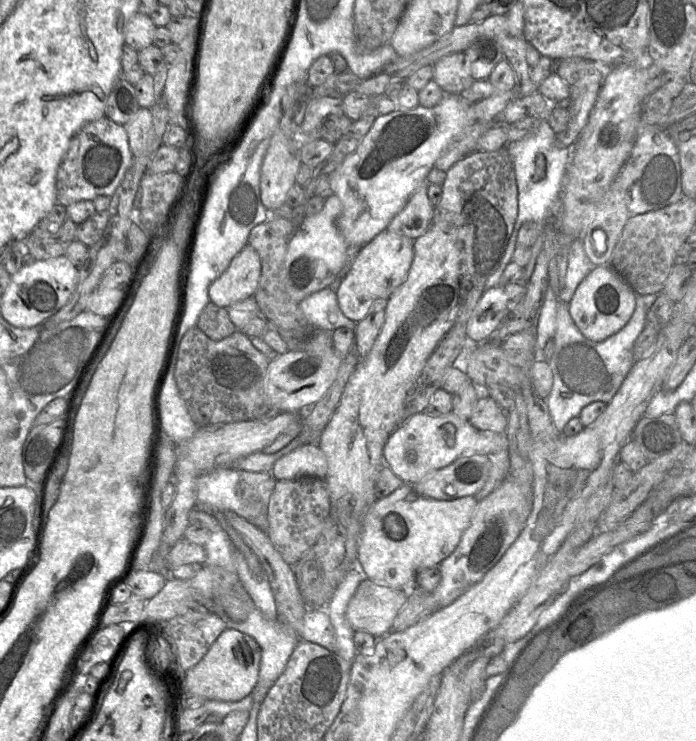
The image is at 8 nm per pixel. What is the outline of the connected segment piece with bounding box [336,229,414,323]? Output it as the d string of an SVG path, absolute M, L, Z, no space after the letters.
M383 230L370 242L353 250L349 270L336 291L342 313L358 323L380 300L387 300L404 282L414 257L414 241L406 236Z

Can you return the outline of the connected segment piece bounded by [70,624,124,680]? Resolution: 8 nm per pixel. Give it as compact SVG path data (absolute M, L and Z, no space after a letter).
M113 624L97 632L89 641L86 650L80 655L70 671L70 680L79 674L88 674L91 668L101 662L109 661L123 635L120 624Z

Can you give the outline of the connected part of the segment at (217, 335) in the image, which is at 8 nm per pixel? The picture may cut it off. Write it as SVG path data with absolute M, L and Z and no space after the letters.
M209 301L201 311L197 326L212 340L219 341L236 331L227 308L220 307Z

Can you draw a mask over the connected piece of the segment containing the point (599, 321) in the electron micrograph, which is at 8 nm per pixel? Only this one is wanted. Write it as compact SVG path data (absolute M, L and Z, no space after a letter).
M597 265L577 287L568 303L569 313L580 332L589 340L601 342L619 332L630 320L636 293L609 265Z

